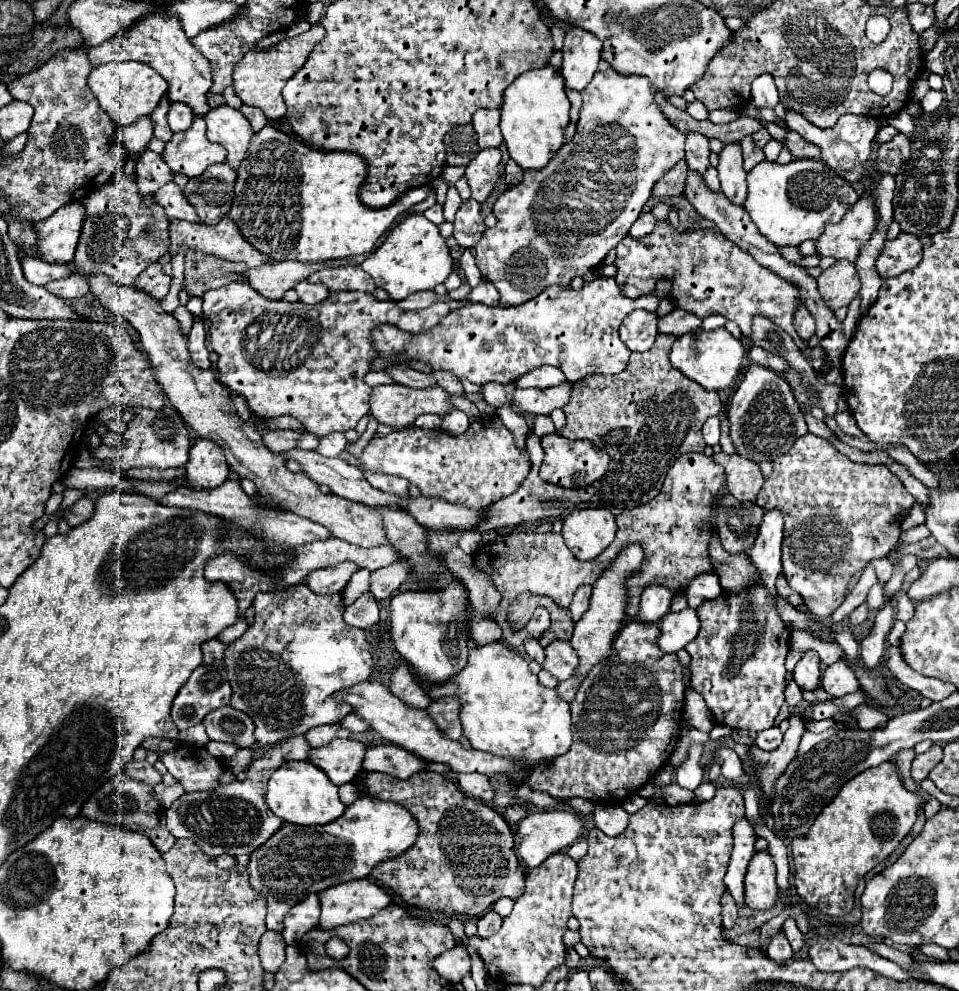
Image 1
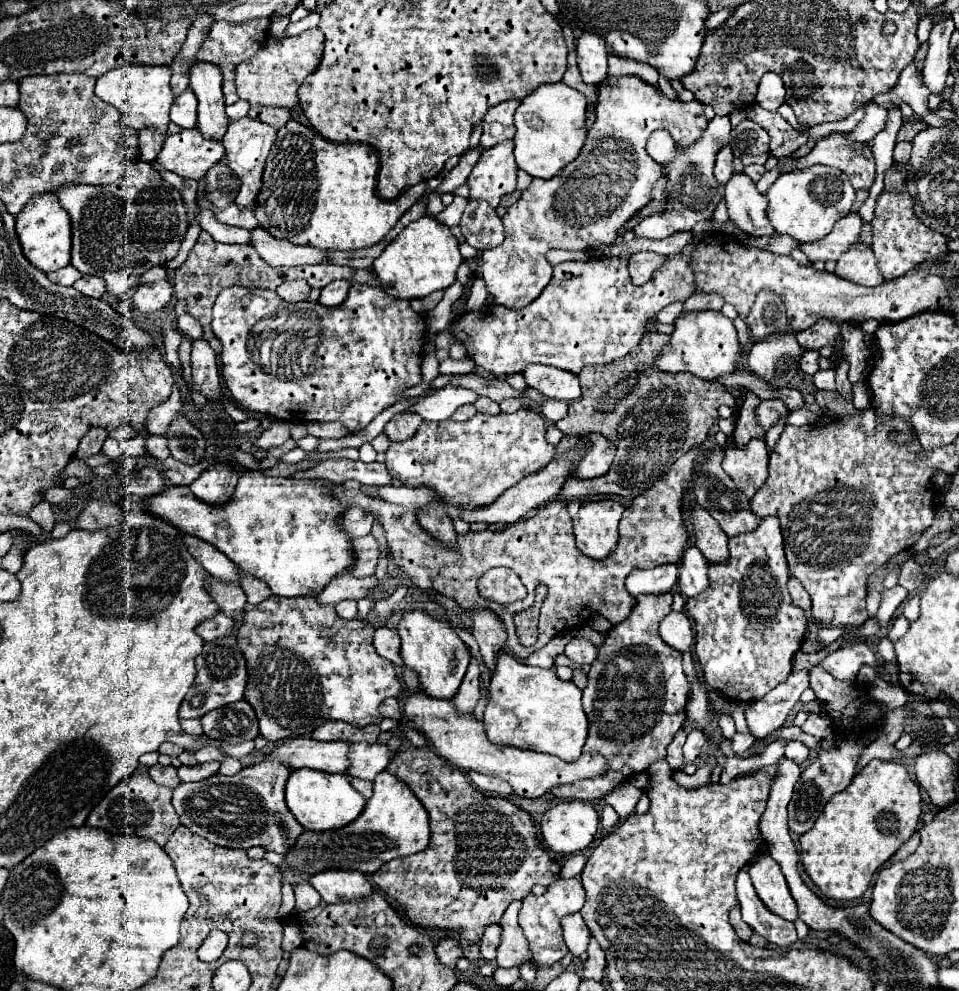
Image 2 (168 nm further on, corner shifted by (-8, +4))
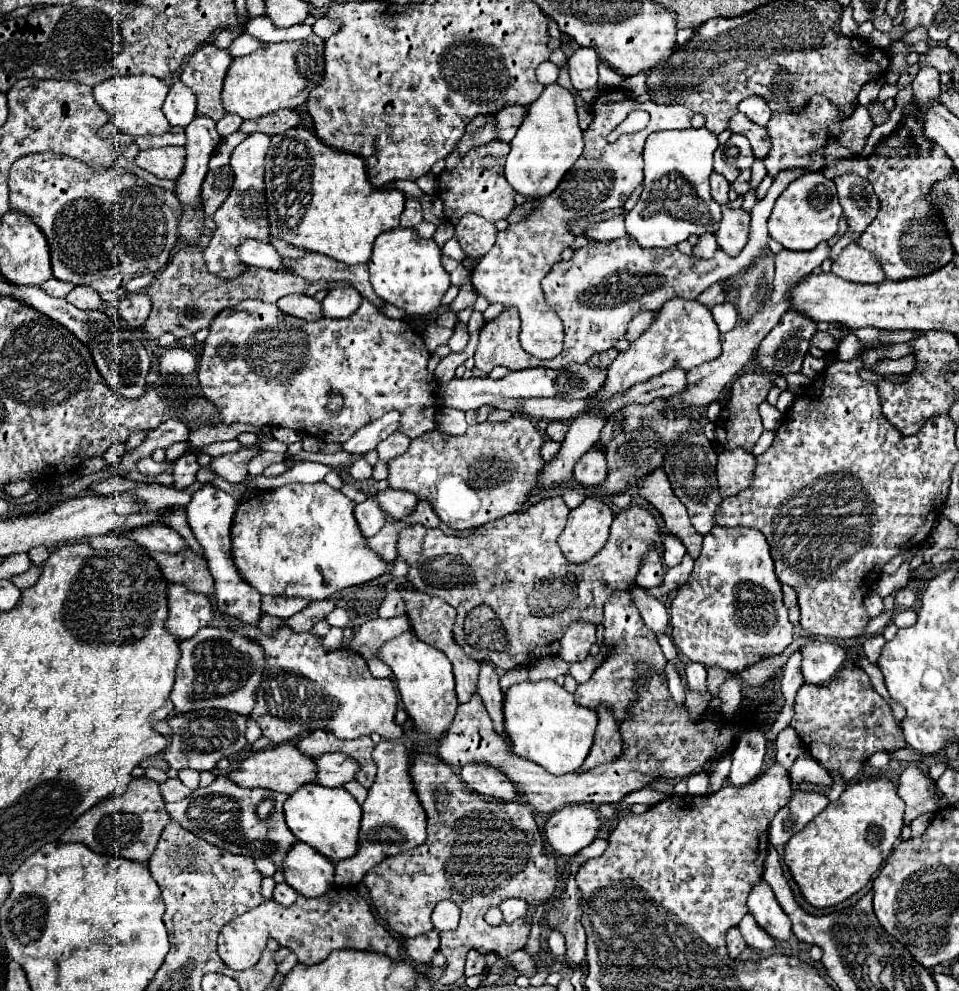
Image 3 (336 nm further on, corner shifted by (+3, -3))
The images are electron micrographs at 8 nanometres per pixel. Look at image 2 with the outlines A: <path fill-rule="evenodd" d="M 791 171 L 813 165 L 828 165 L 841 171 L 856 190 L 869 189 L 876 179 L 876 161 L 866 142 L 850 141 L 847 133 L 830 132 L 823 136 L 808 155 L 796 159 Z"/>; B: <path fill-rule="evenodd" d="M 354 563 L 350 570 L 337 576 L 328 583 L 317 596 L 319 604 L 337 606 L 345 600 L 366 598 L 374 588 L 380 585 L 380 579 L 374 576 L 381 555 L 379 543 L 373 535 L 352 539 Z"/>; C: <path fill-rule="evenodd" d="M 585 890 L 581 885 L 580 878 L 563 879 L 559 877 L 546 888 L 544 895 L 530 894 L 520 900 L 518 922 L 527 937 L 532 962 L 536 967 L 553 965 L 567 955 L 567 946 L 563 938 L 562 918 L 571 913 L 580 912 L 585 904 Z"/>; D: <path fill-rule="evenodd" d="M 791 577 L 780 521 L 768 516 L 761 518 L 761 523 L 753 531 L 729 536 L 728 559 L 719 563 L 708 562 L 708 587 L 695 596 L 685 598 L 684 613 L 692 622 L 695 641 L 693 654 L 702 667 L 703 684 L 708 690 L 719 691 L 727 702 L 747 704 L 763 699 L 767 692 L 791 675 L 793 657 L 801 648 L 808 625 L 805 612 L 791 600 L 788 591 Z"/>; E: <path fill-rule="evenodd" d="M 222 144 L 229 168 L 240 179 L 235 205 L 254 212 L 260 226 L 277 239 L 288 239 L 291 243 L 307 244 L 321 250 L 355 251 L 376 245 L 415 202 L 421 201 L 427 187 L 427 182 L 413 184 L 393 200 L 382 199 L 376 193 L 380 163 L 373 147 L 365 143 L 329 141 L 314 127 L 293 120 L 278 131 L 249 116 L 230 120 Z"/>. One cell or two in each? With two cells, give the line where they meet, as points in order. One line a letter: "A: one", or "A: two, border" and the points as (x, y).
A: one
B: two, border (345, 573), (357, 577), (373, 576)
C: one
D: one
E: two, border (277, 131), (265, 160), (261, 189), (258, 192), (257, 206), (254, 211)

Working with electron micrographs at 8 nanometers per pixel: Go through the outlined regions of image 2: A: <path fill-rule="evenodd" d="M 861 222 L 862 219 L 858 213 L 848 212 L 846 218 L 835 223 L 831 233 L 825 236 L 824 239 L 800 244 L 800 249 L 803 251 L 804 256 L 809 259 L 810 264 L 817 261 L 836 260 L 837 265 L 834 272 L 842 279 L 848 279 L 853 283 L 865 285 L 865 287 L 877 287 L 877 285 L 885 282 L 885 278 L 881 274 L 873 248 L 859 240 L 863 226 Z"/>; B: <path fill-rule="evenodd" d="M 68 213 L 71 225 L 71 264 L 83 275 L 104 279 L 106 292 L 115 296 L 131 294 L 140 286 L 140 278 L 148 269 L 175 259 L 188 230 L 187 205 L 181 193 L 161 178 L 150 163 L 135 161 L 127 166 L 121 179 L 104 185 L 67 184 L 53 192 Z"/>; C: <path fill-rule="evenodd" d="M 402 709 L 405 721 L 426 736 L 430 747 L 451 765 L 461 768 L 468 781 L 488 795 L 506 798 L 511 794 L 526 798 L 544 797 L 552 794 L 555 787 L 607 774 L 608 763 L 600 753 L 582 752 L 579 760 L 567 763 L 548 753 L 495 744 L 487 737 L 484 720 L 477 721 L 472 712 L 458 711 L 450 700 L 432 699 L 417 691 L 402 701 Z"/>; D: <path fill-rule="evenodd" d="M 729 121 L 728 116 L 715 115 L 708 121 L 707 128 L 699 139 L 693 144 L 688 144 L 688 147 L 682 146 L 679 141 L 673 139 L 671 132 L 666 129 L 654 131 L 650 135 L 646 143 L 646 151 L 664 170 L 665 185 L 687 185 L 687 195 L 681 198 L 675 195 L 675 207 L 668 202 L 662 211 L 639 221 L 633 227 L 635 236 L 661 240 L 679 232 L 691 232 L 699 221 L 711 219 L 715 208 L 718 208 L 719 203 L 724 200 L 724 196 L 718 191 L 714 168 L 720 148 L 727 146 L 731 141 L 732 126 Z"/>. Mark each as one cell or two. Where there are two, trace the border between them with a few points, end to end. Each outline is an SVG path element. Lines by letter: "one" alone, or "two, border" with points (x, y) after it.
A: two, border (858, 240), (847, 250), (838, 260)
B: one
C: two, border (464, 772), (469, 769), (480, 770), (483, 773), (503, 778), (514, 793)
D: one

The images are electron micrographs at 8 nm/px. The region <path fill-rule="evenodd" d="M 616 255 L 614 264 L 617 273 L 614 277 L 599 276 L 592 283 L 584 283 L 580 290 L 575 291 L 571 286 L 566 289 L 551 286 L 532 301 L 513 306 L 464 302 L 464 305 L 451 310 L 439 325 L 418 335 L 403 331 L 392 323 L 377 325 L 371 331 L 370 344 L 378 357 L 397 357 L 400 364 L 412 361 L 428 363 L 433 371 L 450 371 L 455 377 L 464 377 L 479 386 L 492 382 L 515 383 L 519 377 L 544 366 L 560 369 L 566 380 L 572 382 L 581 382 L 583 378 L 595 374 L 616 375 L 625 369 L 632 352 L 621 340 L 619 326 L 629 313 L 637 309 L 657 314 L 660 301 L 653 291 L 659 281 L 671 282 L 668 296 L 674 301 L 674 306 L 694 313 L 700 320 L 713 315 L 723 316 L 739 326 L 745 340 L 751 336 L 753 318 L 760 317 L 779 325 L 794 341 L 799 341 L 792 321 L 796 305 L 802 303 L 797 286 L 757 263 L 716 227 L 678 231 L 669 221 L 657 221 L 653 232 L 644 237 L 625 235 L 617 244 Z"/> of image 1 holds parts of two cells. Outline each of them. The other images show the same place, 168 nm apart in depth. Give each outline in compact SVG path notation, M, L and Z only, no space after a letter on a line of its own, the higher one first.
M657 221L653 232L644 237L625 235L617 244L616 255L614 264L617 273L614 278L625 297L636 299L655 291L659 281L670 281L671 291L668 296L674 301L674 306L694 313L700 320L713 315L723 316L735 322L742 332L743 339L749 340L753 318L760 317L779 325L794 341L799 341L799 334L792 321L796 305L802 303L797 286L757 263L751 255L727 239L716 227L678 231L669 221Z
M599 276L592 283L584 283L582 289L577 291L571 286L566 289L558 286L547 287L546 291L537 295L535 299L522 305L464 302L464 305L451 310L439 325L418 335L403 331L392 323L383 323L372 329L370 344L375 348L378 357L397 357L400 364L409 364L412 361L428 363L433 367L433 371L450 371L455 377L459 379L464 377L479 386L492 382L515 383L519 377L544 366L560 369L566 380L581 382L590 375L616 375L625 369L632 351L621 340L619 333L621 322L637 309L657 314L659 303L658 297L653 292L636 299L625 297L614 277Z

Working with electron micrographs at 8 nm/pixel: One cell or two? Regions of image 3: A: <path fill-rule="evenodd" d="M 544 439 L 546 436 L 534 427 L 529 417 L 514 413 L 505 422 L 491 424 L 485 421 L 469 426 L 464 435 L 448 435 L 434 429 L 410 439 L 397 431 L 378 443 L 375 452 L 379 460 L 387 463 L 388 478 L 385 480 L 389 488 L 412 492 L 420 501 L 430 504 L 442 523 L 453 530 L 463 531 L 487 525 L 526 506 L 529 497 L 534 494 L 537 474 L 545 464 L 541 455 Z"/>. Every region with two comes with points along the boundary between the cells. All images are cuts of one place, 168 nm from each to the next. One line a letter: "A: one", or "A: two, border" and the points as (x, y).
A: two, border (411, 439), (407, 449), (402, 454), (392, 457), (386, 462)

